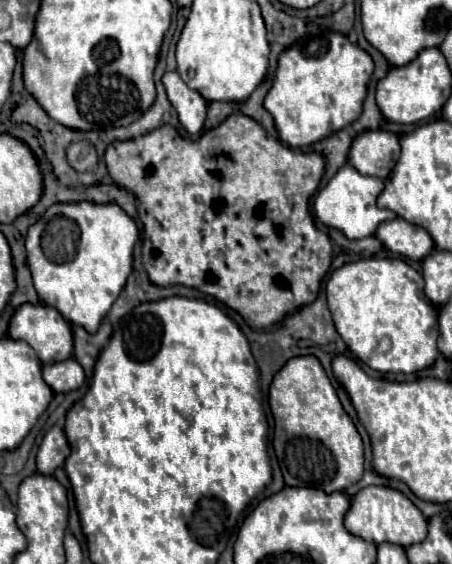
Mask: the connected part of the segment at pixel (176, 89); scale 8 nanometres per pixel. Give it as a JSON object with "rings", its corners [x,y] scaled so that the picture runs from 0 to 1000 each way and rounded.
{"rings":[[[369,126],[361,133],[361,151],[369,158],[374,179],[383,183],[383,190],[396,200],[396,215],[400,222],[418,232],[418,236],[440,236],[454,215],[454,197],[458,197],[458,179],[436,168],[436,161],[427,161],[400,137],[392,126]]]}

